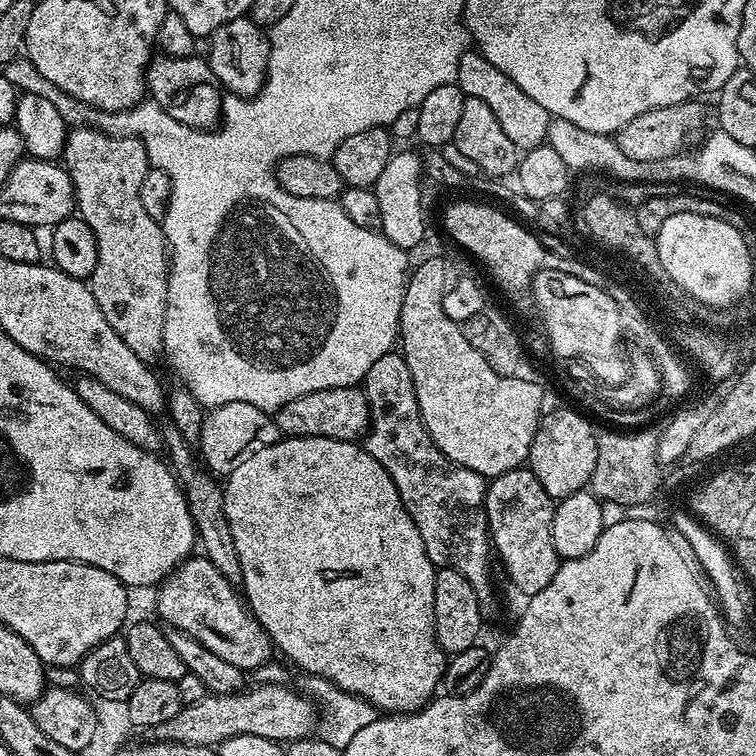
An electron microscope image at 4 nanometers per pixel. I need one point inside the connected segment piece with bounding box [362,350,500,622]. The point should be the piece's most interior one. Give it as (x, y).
(446, 501)

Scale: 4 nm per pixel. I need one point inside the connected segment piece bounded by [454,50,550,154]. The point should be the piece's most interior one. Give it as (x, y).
(526, 124)

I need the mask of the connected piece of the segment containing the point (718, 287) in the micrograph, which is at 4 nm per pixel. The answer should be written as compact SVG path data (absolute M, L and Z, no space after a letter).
M689 212L674 214L671 218L666 218L666 222L662 222L654 239L663 275L669 276L681 288L684 296L695 294L707 304L728 304L735 296L740 296L745 292L745 288L748 288L749 265L754 261L754 256L746 250L744 239L740 237L738 230L728 228L726 222L706 220L702 214L690 214Z

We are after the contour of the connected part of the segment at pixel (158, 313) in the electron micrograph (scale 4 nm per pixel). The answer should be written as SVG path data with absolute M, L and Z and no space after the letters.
M91 126L73 127L64 137L62 163L74 184L76 212L87 222L90 230L94 230L94 238L98 242L98 266L94 266L94 274L90 277L94 302L98 302L98 310L102 310L106 322L110 322L114 334L118 334L118 338L138 354L138 358L155 361L155 356L164 352L170 249L161 221L150 218L142 206L142 178L146 178L150 167L144 143L134 136L109 136L107 132Z

